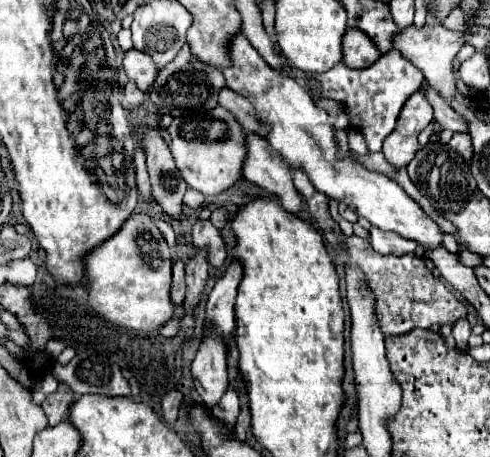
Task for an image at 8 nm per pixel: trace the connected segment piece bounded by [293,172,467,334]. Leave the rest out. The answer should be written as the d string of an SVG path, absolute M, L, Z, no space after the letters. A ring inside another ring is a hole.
M295 172L293 182L305 200L309 214L315 218L315 222L323 230L331 250L337 254L339 262L351 260L361 268L361 272L365 276L365 284L375 298L375 314L377 314L377 322L379 322L379 328L383 334L403 334L413 328L433 328L433 326L443 326L443 324L453 326L457 320L467 318L465 304L459 302L441 280L433 278L433 274L427 270L427 266L423 264L423 260L419 256L415 256L415 254L401 256L401 258L399 256L379 256L377 252L373 252L369 240L365 240L357 234L345 236L341 232L339 224L329 214L329 198L323 196L321 192L315 192L315 188L311 186L311 182L307 180L307 176L303 172Z

